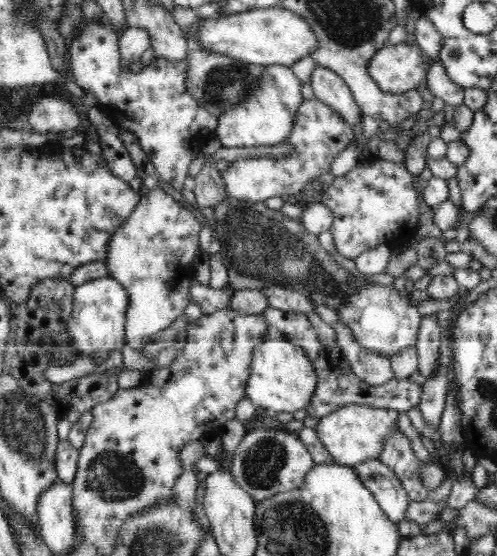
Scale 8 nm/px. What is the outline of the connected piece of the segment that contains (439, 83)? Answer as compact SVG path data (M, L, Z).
M437 60L427 70L426 85L431 94L442 98L444 104L458 106L464 102L464 87L457 85L448 77L446 67Z

